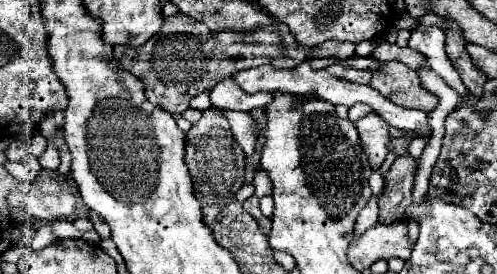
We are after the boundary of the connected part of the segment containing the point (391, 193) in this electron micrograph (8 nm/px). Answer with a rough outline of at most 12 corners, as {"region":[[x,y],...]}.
{"region":[[399,156],[385,178],[379,222],[405,218],[415,160]]}

